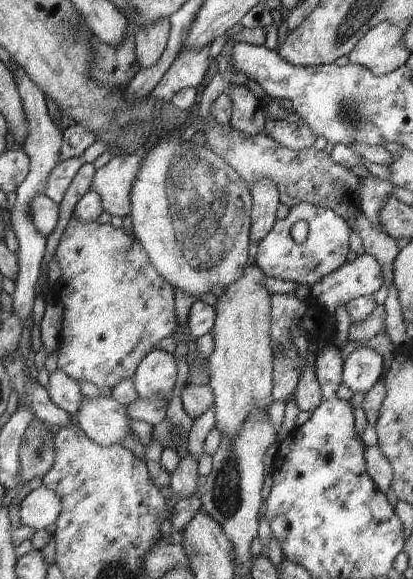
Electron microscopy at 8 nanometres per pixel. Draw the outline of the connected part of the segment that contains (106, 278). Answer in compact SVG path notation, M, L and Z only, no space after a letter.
M73 215L57 245L55 255L57 261L59 261L61 276L51 285L51 293L62 301L64 307L59 349L56 353L58 367L71 377L71 379L79 381L79 383L81 380L87 380L93 382L97 387L109 387L111 389L113 386L121 383L122 379L132 379L139 362L145 359L145 356L149 352L156 349L159 341L173 335L173 328L177 324L174 287L156 270L156 267L153 267L149 256L133 233L128 234L122 228L114 228L110 223L101 225L95 221L82 224L81 222L77 222L76 219L77 217Z

